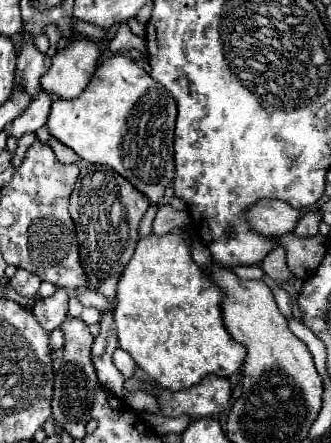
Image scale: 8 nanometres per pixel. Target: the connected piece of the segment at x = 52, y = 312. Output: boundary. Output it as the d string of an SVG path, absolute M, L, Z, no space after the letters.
M57 289L53 297L43 299L33 307L33 315L37 317L39 325L43 325L43 329L53 331L63 323L63 317L67 313L67 299L69 299L69 293L63 293L63 289Z

